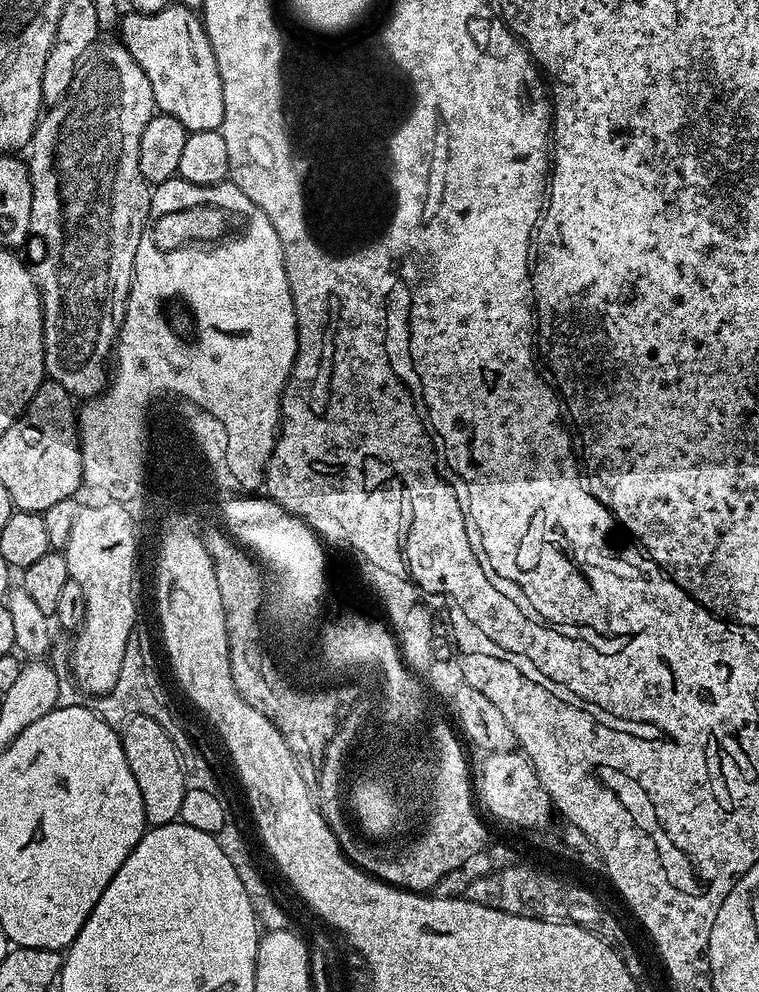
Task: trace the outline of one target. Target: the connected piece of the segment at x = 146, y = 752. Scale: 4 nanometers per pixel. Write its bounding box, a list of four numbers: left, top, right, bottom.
[120,716,185,826]

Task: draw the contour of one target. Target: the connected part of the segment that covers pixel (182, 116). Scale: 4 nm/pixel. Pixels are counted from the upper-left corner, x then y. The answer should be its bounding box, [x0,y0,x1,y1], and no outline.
[119,2,224,132]

